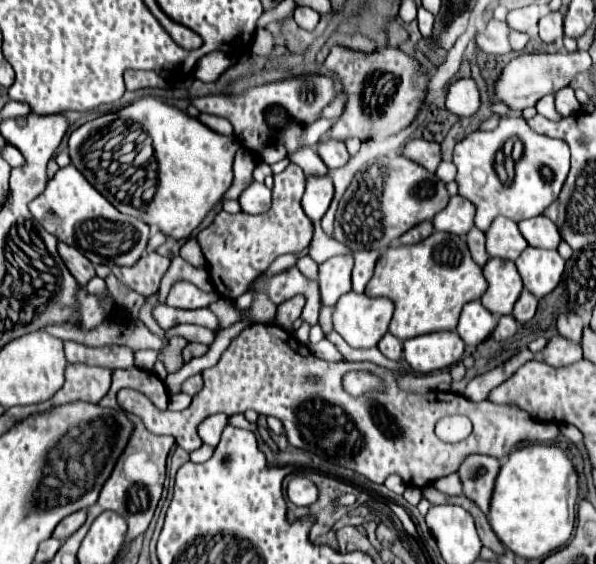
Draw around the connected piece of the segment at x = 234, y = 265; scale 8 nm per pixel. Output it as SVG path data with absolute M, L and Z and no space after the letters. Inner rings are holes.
M289 164L281 174L275 174L273 180L273 204L269 212L250 216L242 211L229 214L221 210L215 216L213 224L197 234L197 240L209 264L211 282L219 296L235 300L265 272L265 268L269 268L269 264L277 256L301 252L311 242L313 224L301 208L301 196L306 186L305 174L299 166Z

